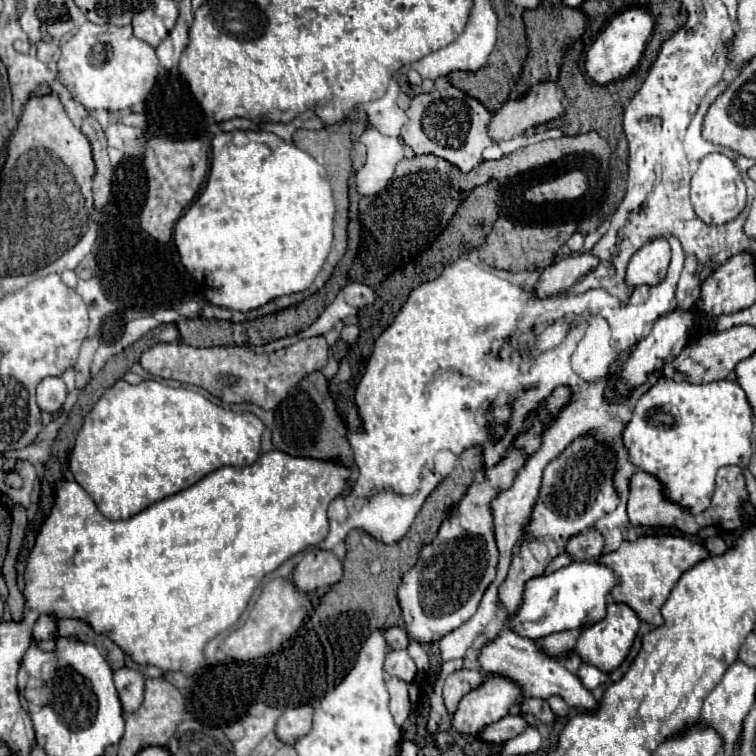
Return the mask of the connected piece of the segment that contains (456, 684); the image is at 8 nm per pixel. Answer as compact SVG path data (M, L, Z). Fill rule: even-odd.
M460 669L456 673L452 673L448 679L446 679L446 685L444 685L444 703L446 703L446 709L448 713L454 713L458 701L470 693L472 689L480 687L484 683L486 675L482 671L470 671L470 669Z

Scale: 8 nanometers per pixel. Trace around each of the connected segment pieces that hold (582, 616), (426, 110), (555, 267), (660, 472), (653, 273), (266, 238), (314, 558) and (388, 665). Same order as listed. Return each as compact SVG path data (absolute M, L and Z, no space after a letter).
M572 561L556 573L534 577L526 583L524 603L512 619L514 631L526 639L590 627L606 617L606 597L620 583L618 575L596 561Z
M440 77L434 81L432 93L416 95L410 101L408 123L402 127L402 139L416 155L442 157L456 165L462 173L468 173L484 161L482 151L494 143L486 131L490 117L490 111L482 103L452 87L446 77Z
M582 253L576 257L564 257L540 273L540 279L534 287L536 297L548 299L558 293L568 291L578 279L582 279L590 269L598 265L598 259L590 253Z
M660 377L658 383L638 399L632 411L632 419L624 429L624 447L632 465L658 477L658 481L662 483L662 493L668 501L680 505L690 515L698 515L710 505L710 499L714 495L716 471L724 465L738 465L742 469L748 465L752 455L750 433L752 409L746 401L746 393L736 381L726 379L710 385L690 385Z
M666 239L652 241L650 245L644 245L628 263L626 271L626 285L630 289L648 285L654 287L664 281L666 271L670 263L670 247Z
M234 131L212 139L212 165L202 195L174 227L174 245L186 271L200 283L208 303L248 313L282 295L306 291L332 245L334 199L326 169L308 153L274 133Z
M312 549L304 553L302 561L292 573L292 583L300 593L314 593L320 587L338 583L342 577L342 563L322 549Z
M406 649L390 651L384 661L384 671L392 677L398 677L406 683L412 683L416 677L416 663L412 661L412 657L408 655Z

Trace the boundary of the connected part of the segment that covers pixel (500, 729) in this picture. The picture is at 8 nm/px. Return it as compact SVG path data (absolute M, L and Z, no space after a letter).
M506 715L500 721L496 721L494 725L488 725L478 737L490 743L506 743L508 739L520 735L522 731L526 731L530 723L524 719L524 715Z

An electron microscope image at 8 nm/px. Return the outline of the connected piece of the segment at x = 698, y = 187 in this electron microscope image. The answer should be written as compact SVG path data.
M710 153L702 157L696 173L692 175L690 197L696 215L708 225L724 225L736 219L738 213L746 207L746 187L736 163L724 153Z

